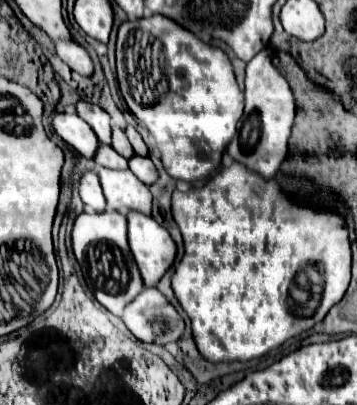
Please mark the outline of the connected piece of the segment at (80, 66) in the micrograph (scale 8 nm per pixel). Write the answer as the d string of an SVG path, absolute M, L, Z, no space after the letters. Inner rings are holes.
M57 39L57 41L53 41L53 45L55 45L57 57L63 63L67 63L73 71L77 71L77 73L81 73L85 77L89 77L93 73L91 57L89 57L89 53L81 45L77 45L71 39L67 39L67 41L65 39Z

